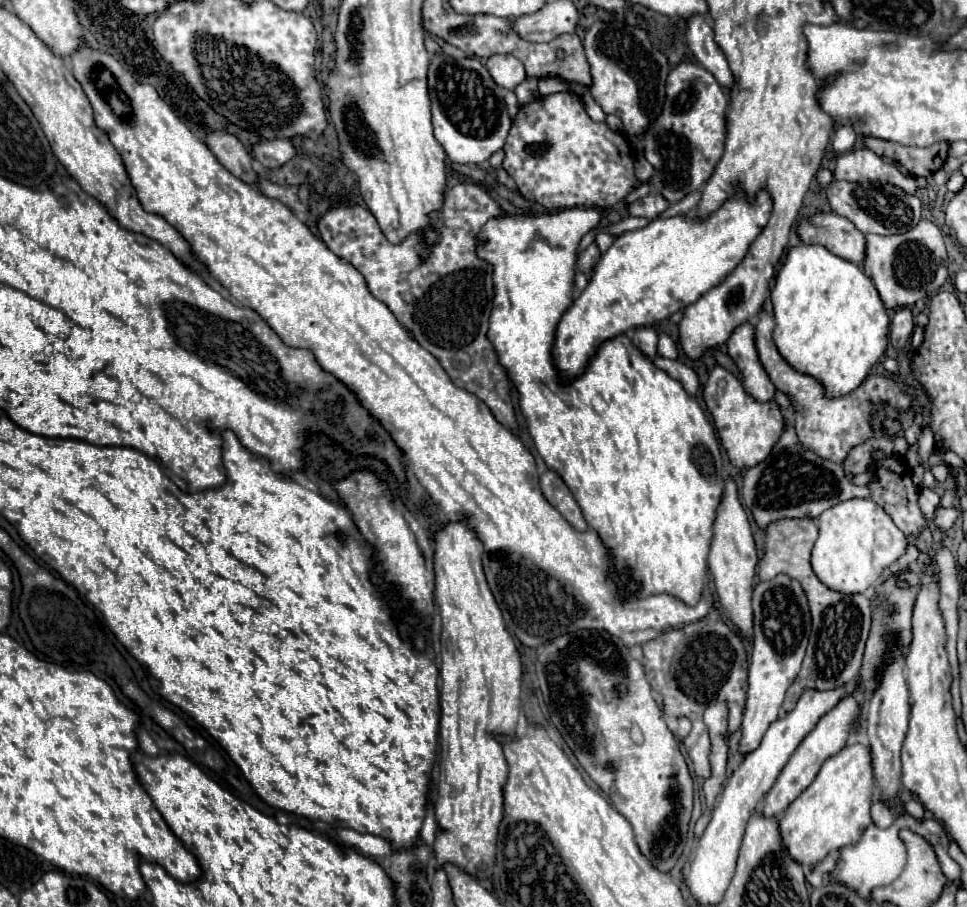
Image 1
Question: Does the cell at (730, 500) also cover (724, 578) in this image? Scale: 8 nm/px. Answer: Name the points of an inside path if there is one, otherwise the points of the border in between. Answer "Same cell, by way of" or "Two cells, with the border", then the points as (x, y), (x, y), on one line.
Same cell, by way of (719, 569)

